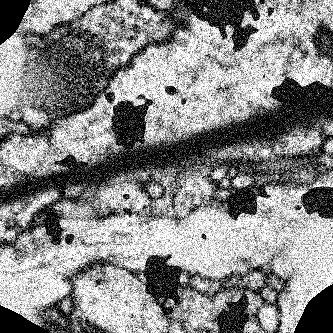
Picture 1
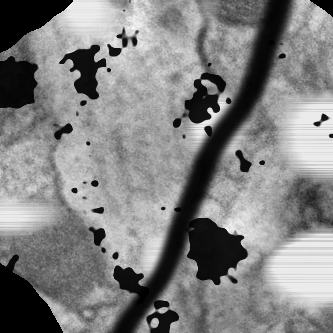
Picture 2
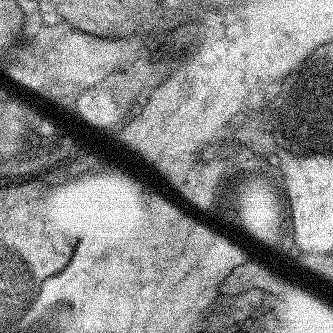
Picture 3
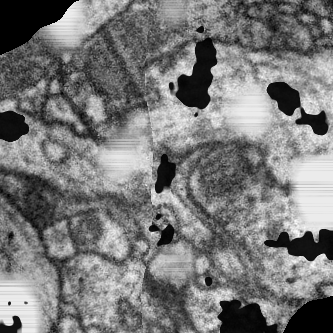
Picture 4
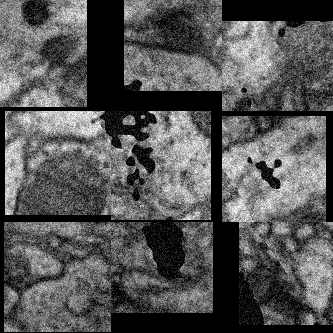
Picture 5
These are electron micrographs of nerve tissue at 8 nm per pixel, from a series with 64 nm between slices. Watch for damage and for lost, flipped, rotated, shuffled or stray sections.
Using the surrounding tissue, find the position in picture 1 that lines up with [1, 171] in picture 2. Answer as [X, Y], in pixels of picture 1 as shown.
[116, 5]

